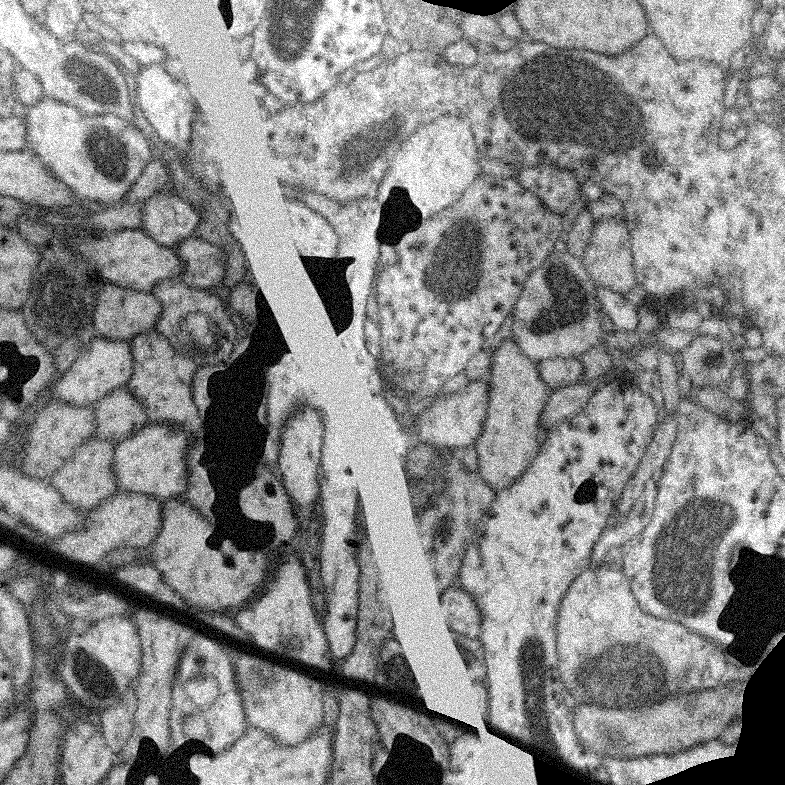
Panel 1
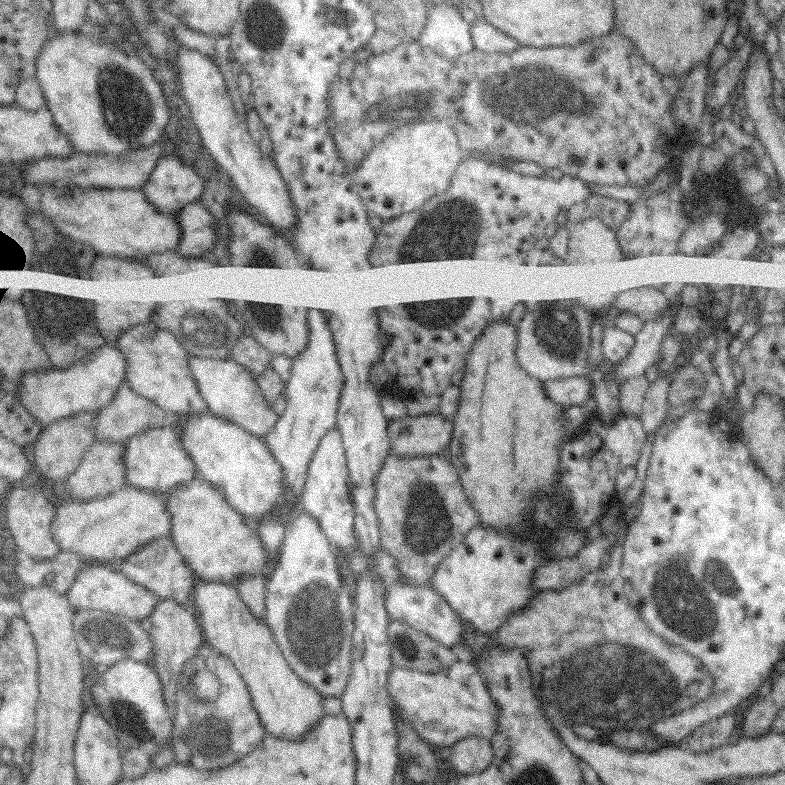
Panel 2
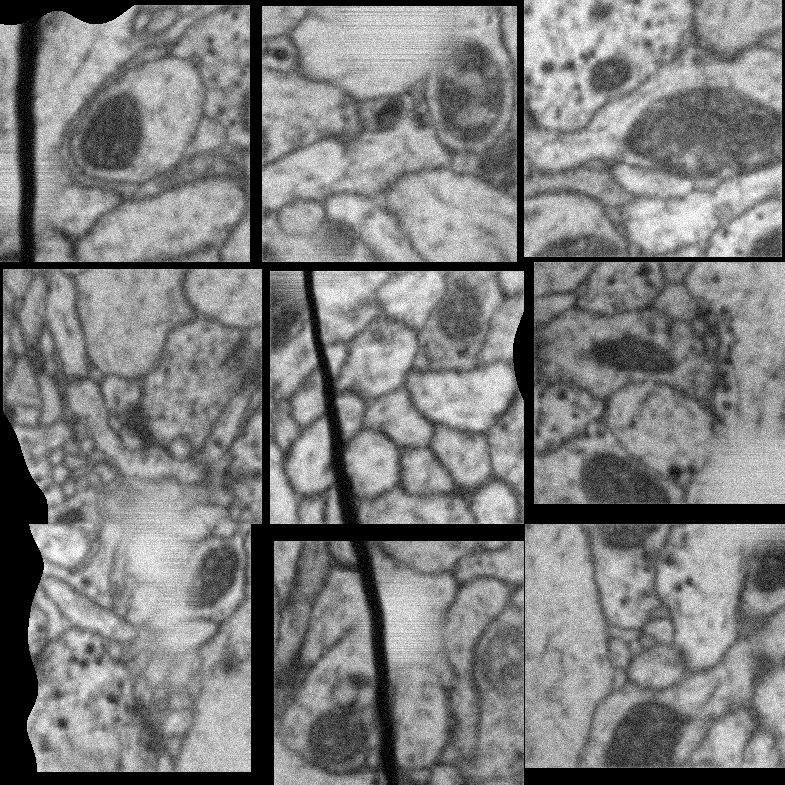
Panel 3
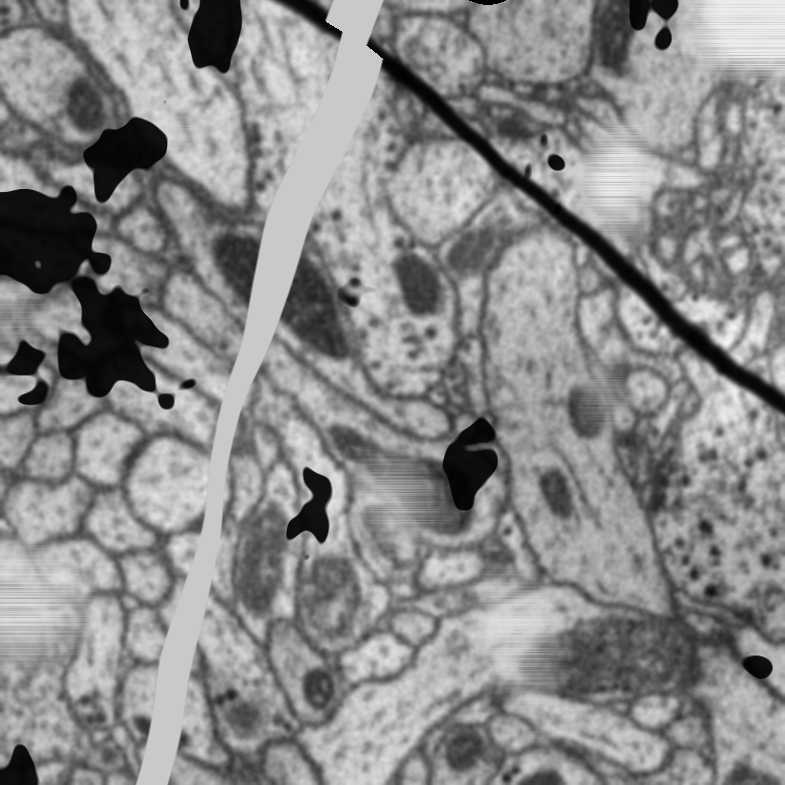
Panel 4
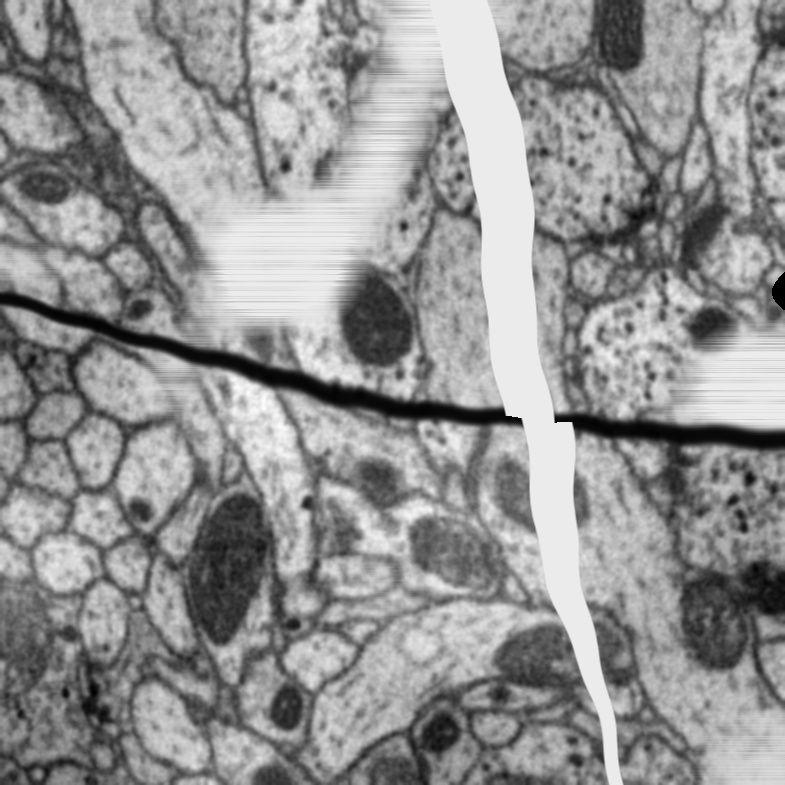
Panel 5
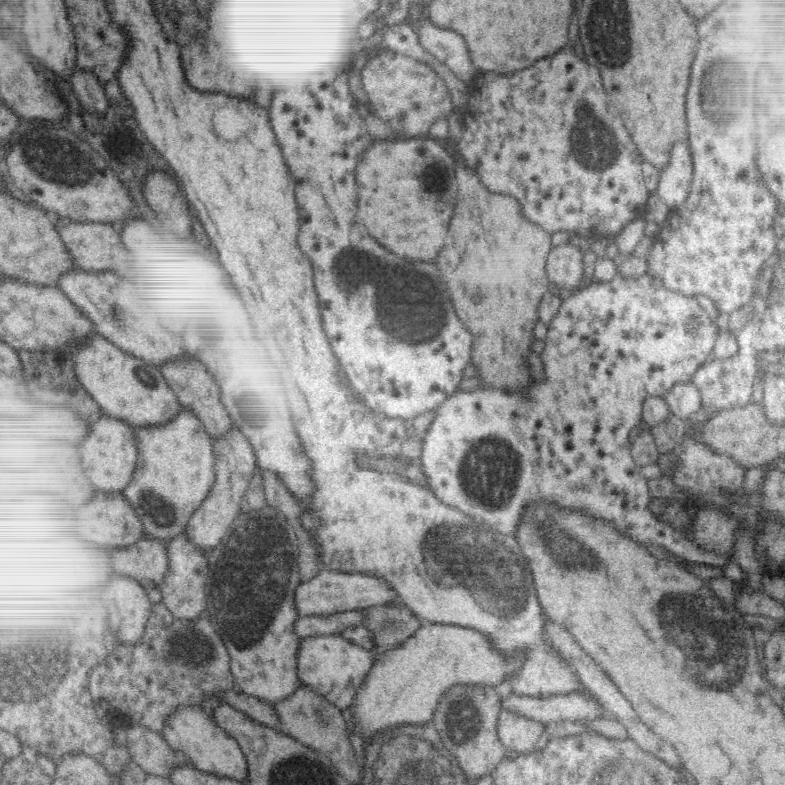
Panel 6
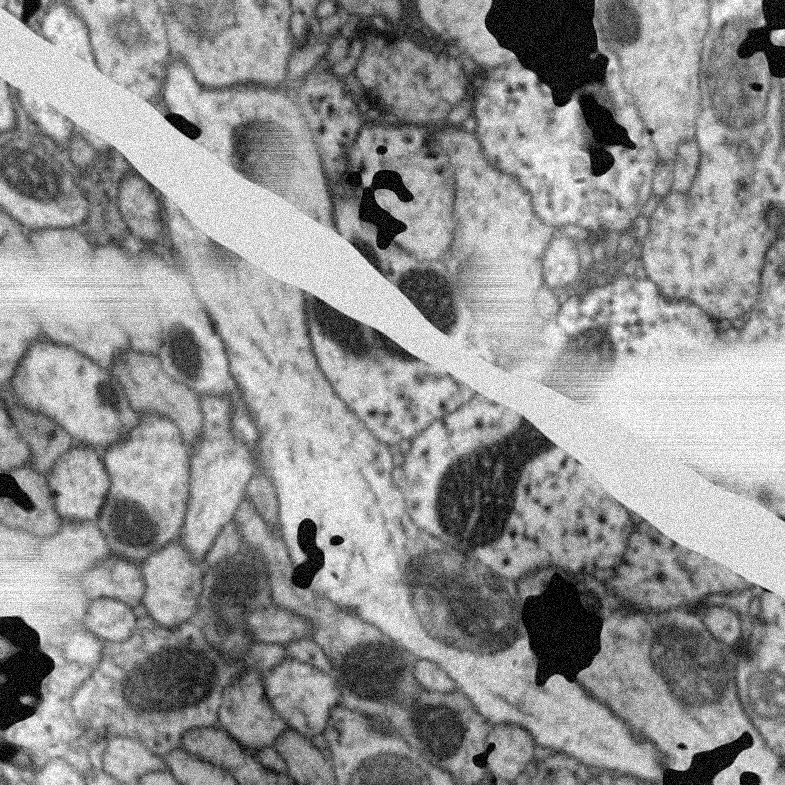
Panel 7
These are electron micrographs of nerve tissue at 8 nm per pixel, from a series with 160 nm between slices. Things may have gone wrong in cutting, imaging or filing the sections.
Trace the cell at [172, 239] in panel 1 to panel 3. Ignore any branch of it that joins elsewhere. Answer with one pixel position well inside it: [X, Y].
[74, 210]

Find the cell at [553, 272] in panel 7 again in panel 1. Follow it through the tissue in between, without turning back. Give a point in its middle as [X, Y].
[608, 260]

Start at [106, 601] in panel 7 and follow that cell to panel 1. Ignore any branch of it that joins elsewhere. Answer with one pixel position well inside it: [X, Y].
[87, 762]

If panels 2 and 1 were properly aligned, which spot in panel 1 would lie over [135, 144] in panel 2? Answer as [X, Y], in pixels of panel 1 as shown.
[115, 182]

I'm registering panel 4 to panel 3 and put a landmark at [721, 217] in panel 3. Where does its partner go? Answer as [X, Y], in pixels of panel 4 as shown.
[608, 743]

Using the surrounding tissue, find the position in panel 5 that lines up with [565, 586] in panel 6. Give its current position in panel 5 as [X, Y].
[584, 566]

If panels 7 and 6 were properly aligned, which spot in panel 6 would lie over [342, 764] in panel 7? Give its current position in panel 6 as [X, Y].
[361, 735]

